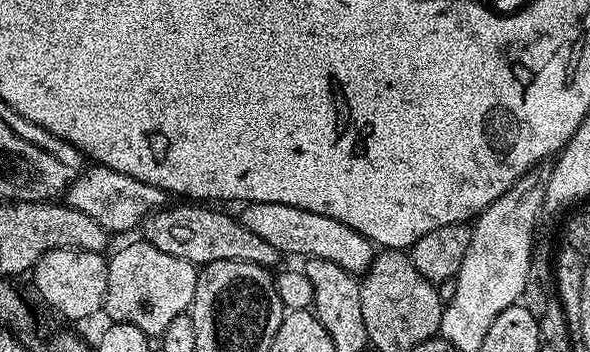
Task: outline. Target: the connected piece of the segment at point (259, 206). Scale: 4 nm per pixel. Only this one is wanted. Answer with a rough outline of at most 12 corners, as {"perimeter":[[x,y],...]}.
{"perimeter":[[251,202],[248,232],[279,255],[320,258],[362,276],[376,247],[292,204]]}

